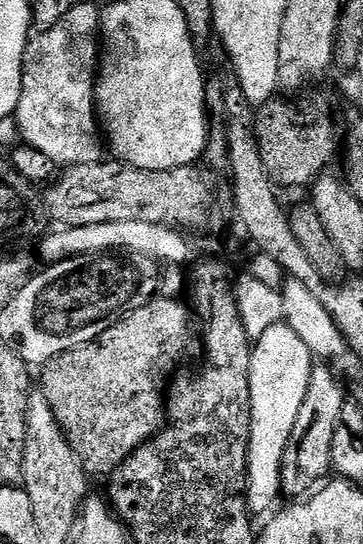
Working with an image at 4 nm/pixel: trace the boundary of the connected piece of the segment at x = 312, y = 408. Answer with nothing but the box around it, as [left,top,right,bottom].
[281,363,345,498]

